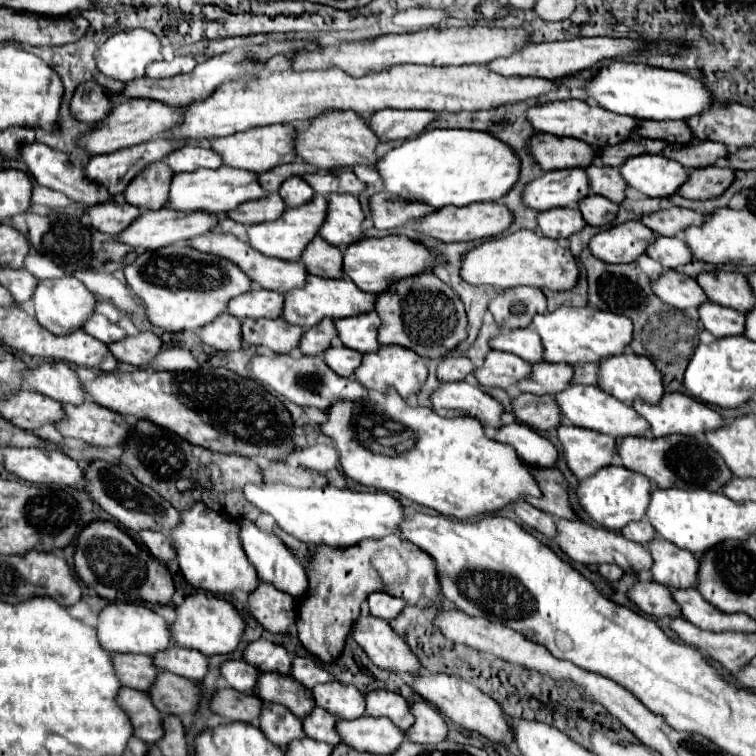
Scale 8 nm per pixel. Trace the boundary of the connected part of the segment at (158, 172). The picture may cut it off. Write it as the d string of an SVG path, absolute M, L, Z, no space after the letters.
M154 162L140 172L124 192L124 200L142 210L160 210L168 204L168 186L172 182L172 170L168 164Z

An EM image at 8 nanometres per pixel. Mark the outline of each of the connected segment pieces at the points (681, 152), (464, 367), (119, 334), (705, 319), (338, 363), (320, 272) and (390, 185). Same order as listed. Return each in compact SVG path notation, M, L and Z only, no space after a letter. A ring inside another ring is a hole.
M696 140L688 146L668 146L664 150L664 156L684 164L686 168L714 166L718 160L728 158L728 154L730 154L728 146L712 140Z
M446 356L438 366L440 382L460 382L474 372L474 364L466 356Z
M94 314L94 316L84 324L84 330L86 330L90 336L102 340L104 344L112 344L112 342L116 342L116 340L126 338L126 330L122 330L118 324L110 322L110 320L108 320L106 316L102 316L102 314Z
M706 302L698 308L700 322L706 330L716 334L716 338L728 338L728 336L740 336L744 332L744 314L718 306L714 302Z
M328 348L324 352L324 362L328 362L328 366L336 374L348 378L354 374L356 366L360 366L362 354L356 350L350 350L350 348Z
M316 236L308 248L304 250L302 258L304 266L310 274L322 278L344 278L342 270L342 252L336 246L330 246L326 240Z
M426 130L420 136L406 140L402 146L390 150L380 162L378 172L384 180L388 192L402 196L404 200L426 202L436 208L444 206L468 206L472 202L492 202L502 200L520 178L520 158L512 150L512 146L504 146L492 134L484 134L478 130Z

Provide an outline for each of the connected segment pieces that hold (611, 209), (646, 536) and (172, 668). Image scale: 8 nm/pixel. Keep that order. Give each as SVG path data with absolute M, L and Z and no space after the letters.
M590 194L578 206L580 206L584 220L590 226L606 226L618 216L618 204L610 202L604 196L598 196L598 194Z
M644 518L644 520L640 520L640 522L628 524L628 526L622 530L622 534L624 534L624 538L628 538L628 540L632 540L632 542L638 542L638 544L646 546L646 544L652 542L652 538L656 536L656 530L654 530L652 524Z
M168 646L164 654L156 654L156 658L152 660L162 670L190 680L202 680L208 672L208 658L204 654L200 654L198 650L188 650L180 646Z

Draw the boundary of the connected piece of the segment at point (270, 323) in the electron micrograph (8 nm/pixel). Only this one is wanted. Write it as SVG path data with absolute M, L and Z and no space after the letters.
M284 318L268 320L242 320L242 338L250 346L268 346L274 352L288 354L298 348L304 330L284 322Z

